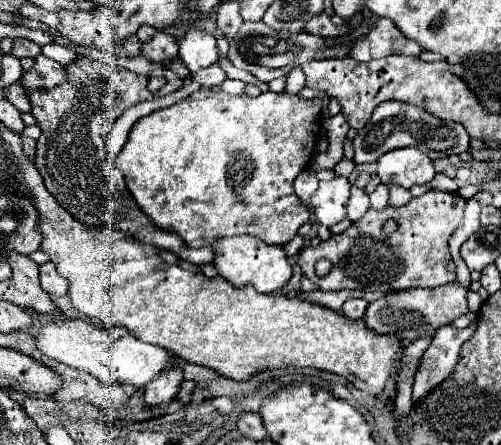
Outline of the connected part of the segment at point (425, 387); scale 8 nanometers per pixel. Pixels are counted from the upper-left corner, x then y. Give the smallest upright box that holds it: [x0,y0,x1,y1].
[412,324,476,402]

